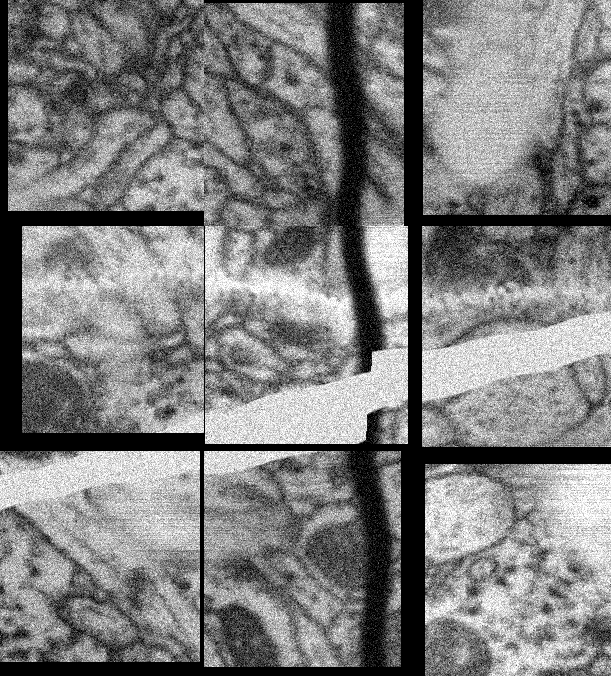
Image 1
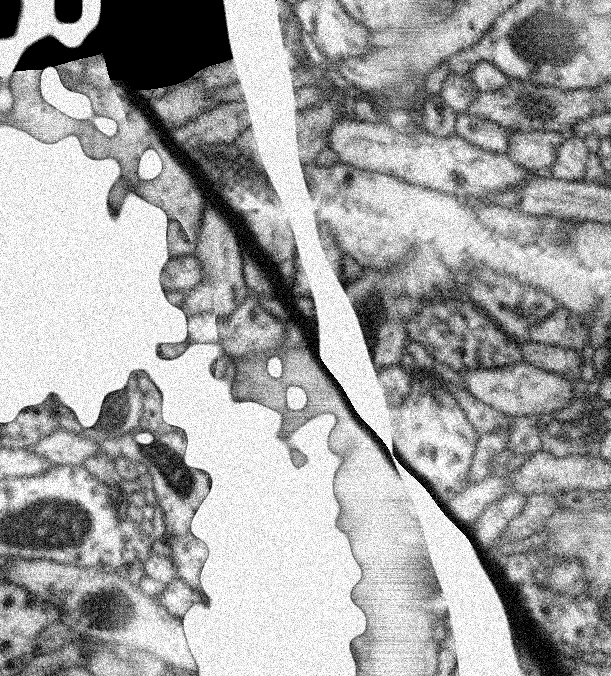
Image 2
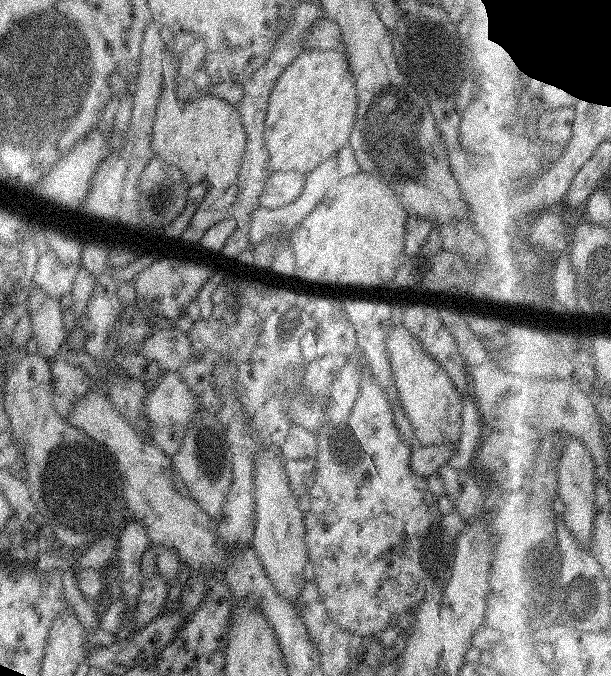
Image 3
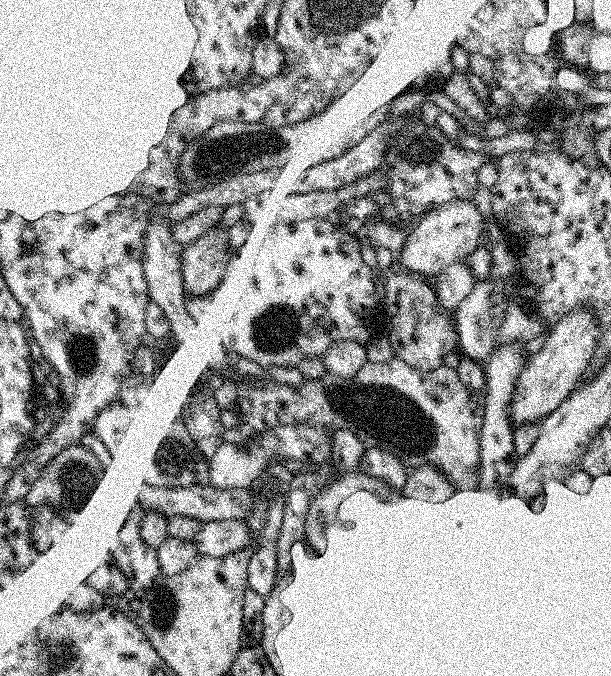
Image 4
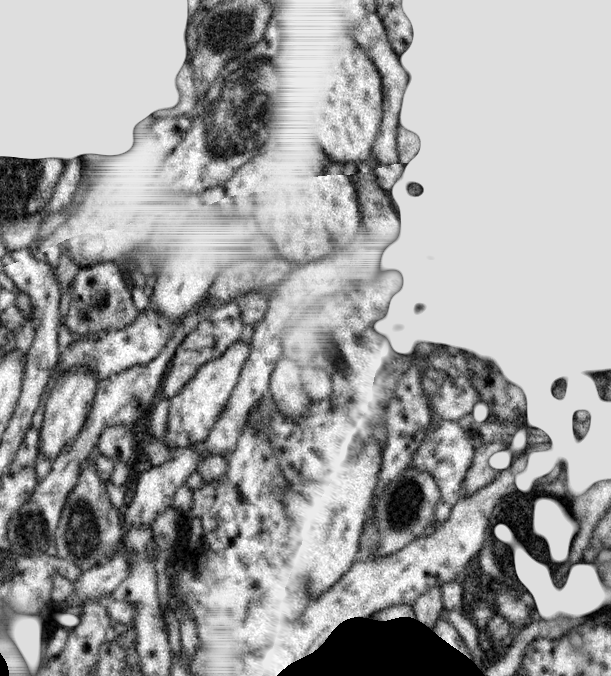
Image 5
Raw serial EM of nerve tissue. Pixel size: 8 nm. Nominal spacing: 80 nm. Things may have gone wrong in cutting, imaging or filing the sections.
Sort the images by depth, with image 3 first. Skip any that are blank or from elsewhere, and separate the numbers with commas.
3, 5, 1, 2, 4

